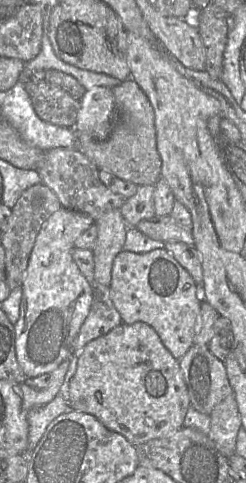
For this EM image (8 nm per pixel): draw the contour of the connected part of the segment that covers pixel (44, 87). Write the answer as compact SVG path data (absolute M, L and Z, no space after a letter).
M46 80L26 81L24 88L39 119L69 129L74 127L80 100Z

